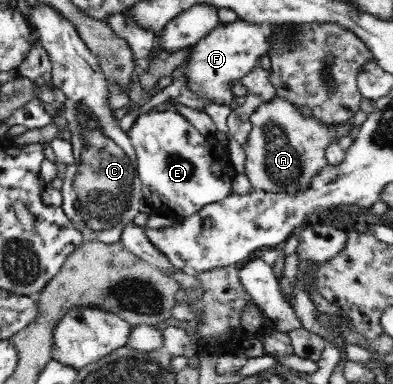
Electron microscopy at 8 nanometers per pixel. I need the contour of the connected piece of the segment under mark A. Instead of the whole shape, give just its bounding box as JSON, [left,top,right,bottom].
[244,94,360,196]

